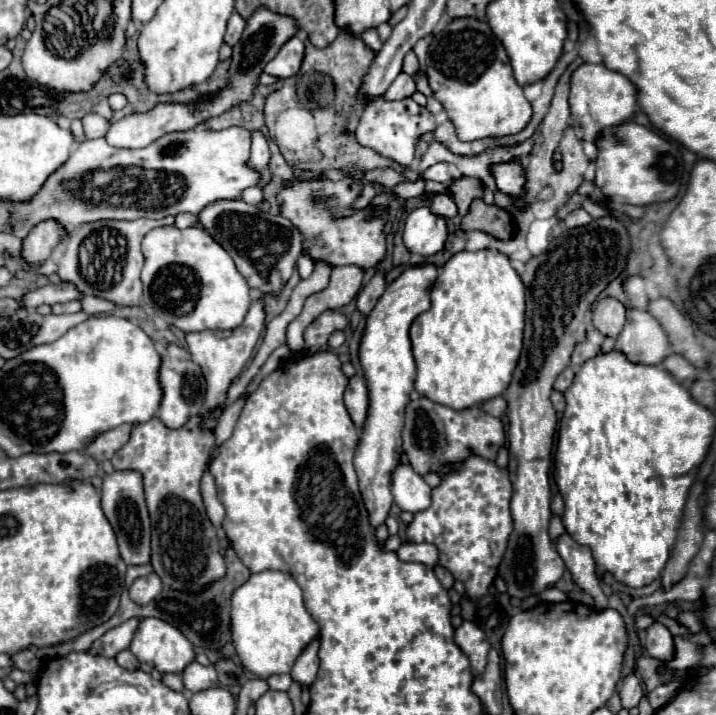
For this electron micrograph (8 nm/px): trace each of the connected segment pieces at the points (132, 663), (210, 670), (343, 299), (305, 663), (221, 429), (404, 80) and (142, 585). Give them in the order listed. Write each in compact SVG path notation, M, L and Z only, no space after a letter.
M124 650L124 652L120 652L118 656L116 656L116 662L122 666L122 668L126 668L126 670L138 670L140 668L140 662L136 660L136 656L130 652L130 650Z
M198 662L188 664L186 670L182 672L182 680L186 690L190 692L202 692L202 690L218 686L218 674L212 664L210 666L202 666Z
M354 264L334 266L328 288L312 294L304 302L304 310L300 312L300 316L288 326L286 344L290 346L292 352L302 350L302 332L316 316L320 316L324 310L330 310L330 308L338 310L356 298L358 290L362 288L362 278L364 278L364 270L360 266L354 266Z
M318 640L306 646L306 650L298 656L296 664L292 666L292 680L298 682L302 688L310 688L318 672Z
M242 394L238 396L230 406L226 406L226 410L222 412L220 420L218 420L218 428L214 430L214 436L216 436L216 444L222 444L222 440L228 440L232 436L232 430L234 430L234 424L244 408L248 400L248 394Z
M400 72L398 78L388 88L388 92L384 94L384 98L386 100L404 100L404 98L410 98L414 92L416 92L416 84L414 84L412 76Z
M148 574L138 578L132 586L130 586L130 598L138 604L138 606L146 606L148 602L152 602L158 594L162 592L162 580L158 580L158 576Z

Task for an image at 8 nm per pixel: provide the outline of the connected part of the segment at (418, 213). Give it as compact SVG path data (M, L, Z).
M422 206L408 214L402 240L410 254L420 254L428 258L444 248L446 236L446 220L434 216L428 206Z

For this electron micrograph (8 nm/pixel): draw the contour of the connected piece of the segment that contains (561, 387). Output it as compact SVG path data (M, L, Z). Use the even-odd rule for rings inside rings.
M566 368L566 370L556 378L556 382L554 382L554 390L558 390L558 392L566 392L566 388L572 384L572 380L574 380L574 372L572 372L570 368Z

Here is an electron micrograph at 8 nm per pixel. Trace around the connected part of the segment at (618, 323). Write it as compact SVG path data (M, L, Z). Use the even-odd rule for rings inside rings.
M604 298L596 304L594 310L594 326L604 336L616 338L622 332L626 320L626 308L616 298Z

